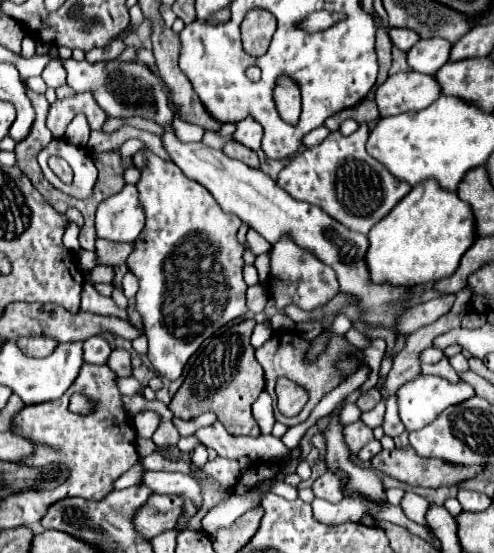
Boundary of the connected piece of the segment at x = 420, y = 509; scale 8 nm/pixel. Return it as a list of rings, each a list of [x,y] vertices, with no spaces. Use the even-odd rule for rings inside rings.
[[[406,492],[404,500],[402,500],[402,510],[404,510],[404,514],[406,514],[410,520],[414,520],[416,524],[424,526],[424,528],[430,532],[430,536],[434,536],[432,530],[430,530],[428,524],[426,524],[426,510],[428,510],[428,508],[430,508],[430,502],[428,502],[426,498],[422,498],[422,496],[414,494],[414,492]]]

